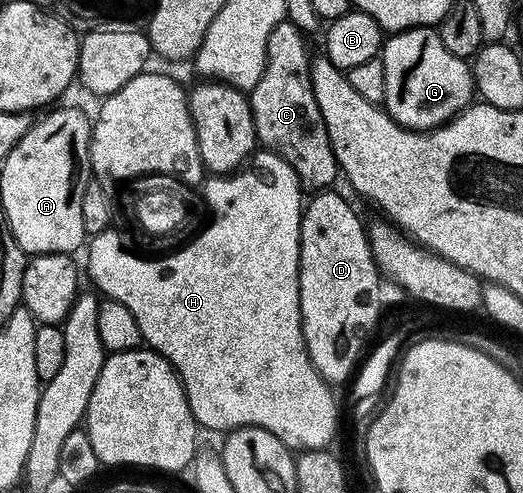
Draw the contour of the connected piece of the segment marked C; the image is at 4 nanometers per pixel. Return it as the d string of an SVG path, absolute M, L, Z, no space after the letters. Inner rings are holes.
M285 21L276 26L266 41L268 60L262 77L251 89L250 102L259 146L282 156L296 170L301 184L307 190L309 187L309 192L319 193L335 184L338 168L318 101L314 101L312 55L307 42L304 32L294 24Z

